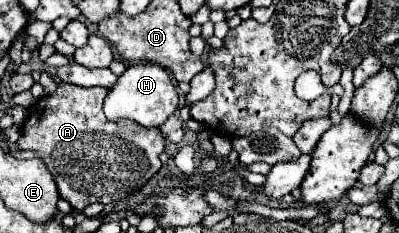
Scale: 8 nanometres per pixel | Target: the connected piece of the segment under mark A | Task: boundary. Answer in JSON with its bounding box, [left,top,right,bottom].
[18,84,164,212]

